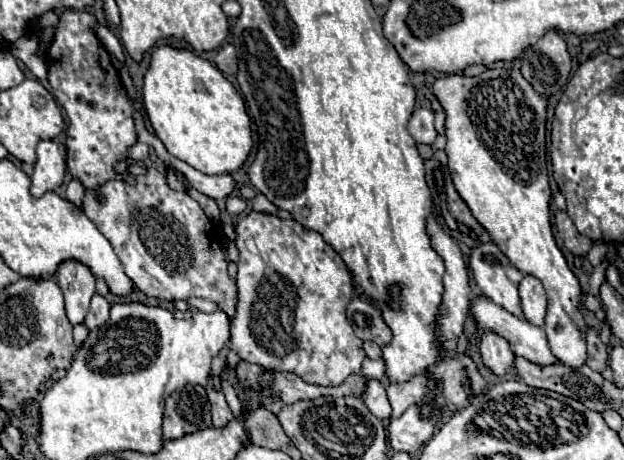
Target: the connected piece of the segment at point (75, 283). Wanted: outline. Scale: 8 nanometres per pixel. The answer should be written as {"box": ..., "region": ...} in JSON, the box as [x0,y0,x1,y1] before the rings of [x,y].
{"box":[55,261,95,325],"region":[[[63,261],[57,269],[55,281],[65,295],[69,321],[73,325],[83,323],[89,309],[89,301],[95,293],[95,275],[91,273],[91,269],[81,261]]]}

